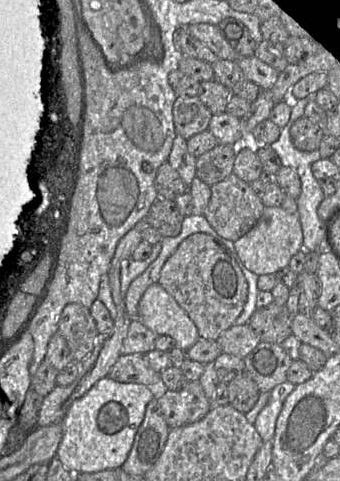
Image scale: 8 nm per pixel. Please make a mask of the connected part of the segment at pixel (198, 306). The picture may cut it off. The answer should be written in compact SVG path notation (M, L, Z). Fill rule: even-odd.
M194 233L185 238L177 249L172 253L172 255L166 260L163 265L160 276L159 276L159 284L169 293L171 294L177 303L186 311L190 319L194 322L197 327L199 338L209 339L209 340L217 340L221 333L230 328L233 324L235 324L235 320L241 314L244 305L247 301L248 294L248 282L237 264L235 258L233 257L232 252L229 248L221 242L221 237L213 237L206 233Z

